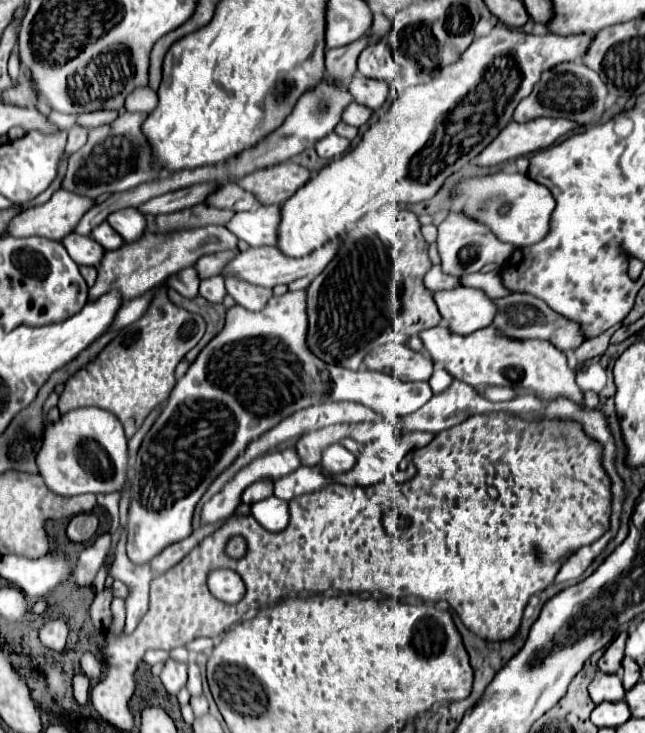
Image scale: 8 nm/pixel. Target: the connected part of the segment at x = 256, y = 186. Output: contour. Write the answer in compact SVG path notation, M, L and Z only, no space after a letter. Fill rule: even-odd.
M275 164L271 168L255 170L239 180L247 192L259 200L259 204L283 204L289 200L297 188L301 188L311 178L309 170L297 164Z

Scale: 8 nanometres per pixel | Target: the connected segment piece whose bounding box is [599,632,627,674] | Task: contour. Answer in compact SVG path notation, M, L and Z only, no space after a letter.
M621 632L605 650L605 654L599 658L599 670L607 672L607 674L615 674L621 668L621 660L623 660L623 648L625 648L625 640L627 640L627 632Z

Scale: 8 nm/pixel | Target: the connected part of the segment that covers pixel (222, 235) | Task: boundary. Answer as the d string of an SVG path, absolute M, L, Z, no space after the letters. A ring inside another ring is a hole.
M201 226L191 230L177 230L169 234L143 234L133 244L123 244L123 248L109 250L103 254L103 260L97 268L97 280L89 288L89 300L117 290L123 294L123 302L143 296L151 288L165 282L167 276L181 272L187 266L193 266L201 256L237 248L238 239L225 226Z

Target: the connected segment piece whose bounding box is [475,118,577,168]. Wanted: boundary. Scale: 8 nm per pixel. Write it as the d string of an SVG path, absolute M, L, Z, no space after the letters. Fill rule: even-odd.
M539 118L529 120L527 124L509 122L507 128L503 128L503 132L499 132L499 136L475 158L475 164L491 168L505 160L533 154L549 148L573 128L577 128L577 124L565 118Z

